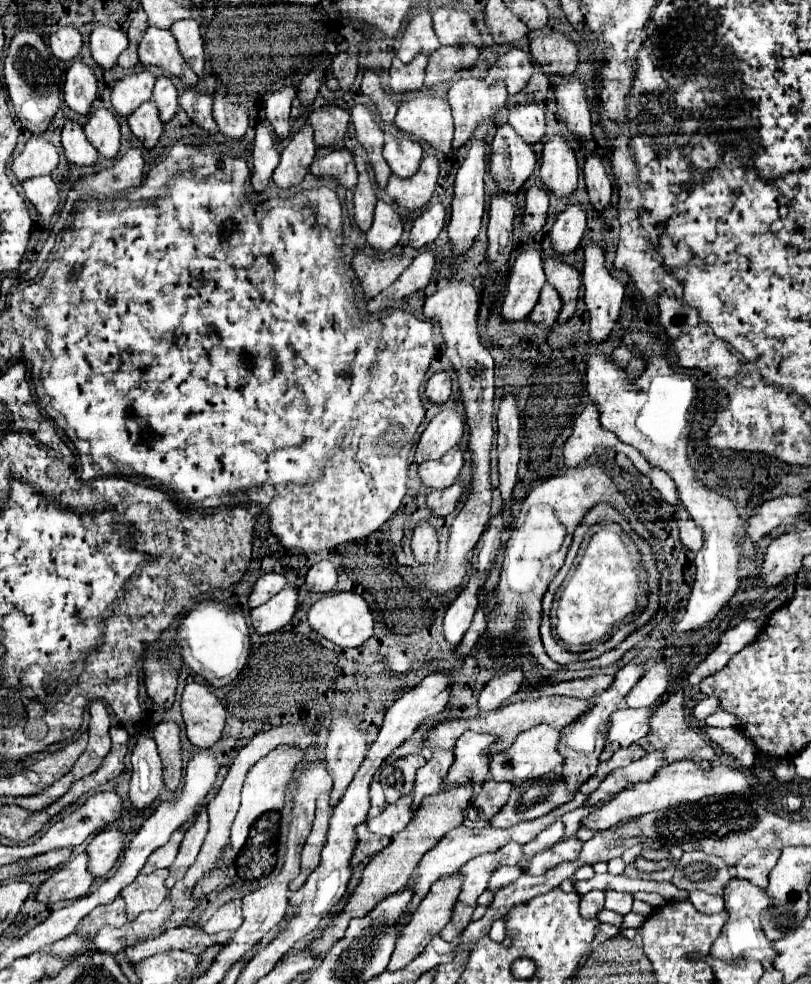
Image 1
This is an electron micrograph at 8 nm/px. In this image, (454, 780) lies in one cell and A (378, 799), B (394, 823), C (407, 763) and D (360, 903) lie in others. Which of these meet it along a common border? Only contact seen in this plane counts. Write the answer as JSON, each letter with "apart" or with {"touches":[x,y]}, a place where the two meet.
{"A":"apart","B":"apart","C":"apart","D":{"touches":[459,786]}}

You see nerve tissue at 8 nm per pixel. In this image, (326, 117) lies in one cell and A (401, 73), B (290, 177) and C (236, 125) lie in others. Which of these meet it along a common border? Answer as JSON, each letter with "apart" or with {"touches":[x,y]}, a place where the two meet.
{"A":"apart","B":{"touches":[313,135]},"C":"apart"}

